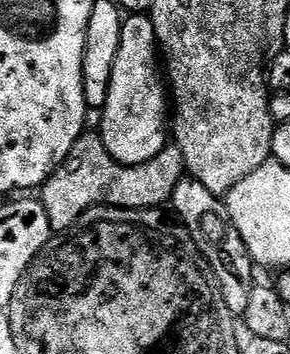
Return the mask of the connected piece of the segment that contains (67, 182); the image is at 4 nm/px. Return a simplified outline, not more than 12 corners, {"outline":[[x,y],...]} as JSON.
{"outline":[[84,133],[41,188],[51,232],[94,207],[161,208],[186,174],[167,145],[125,167]]}

